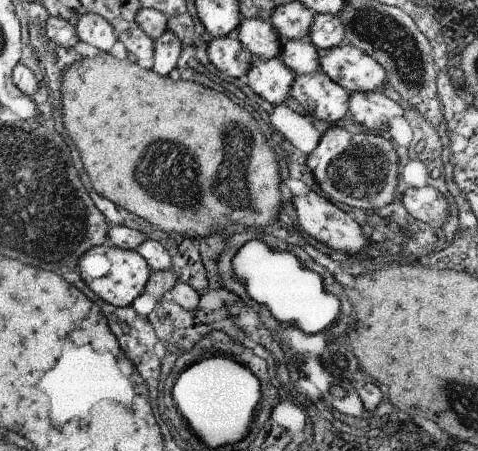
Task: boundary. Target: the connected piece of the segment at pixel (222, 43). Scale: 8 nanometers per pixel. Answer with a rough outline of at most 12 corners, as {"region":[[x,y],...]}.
{"region":[[235,35],[211,39],[207,57],[229,77],[247,75],[251,51]]}

